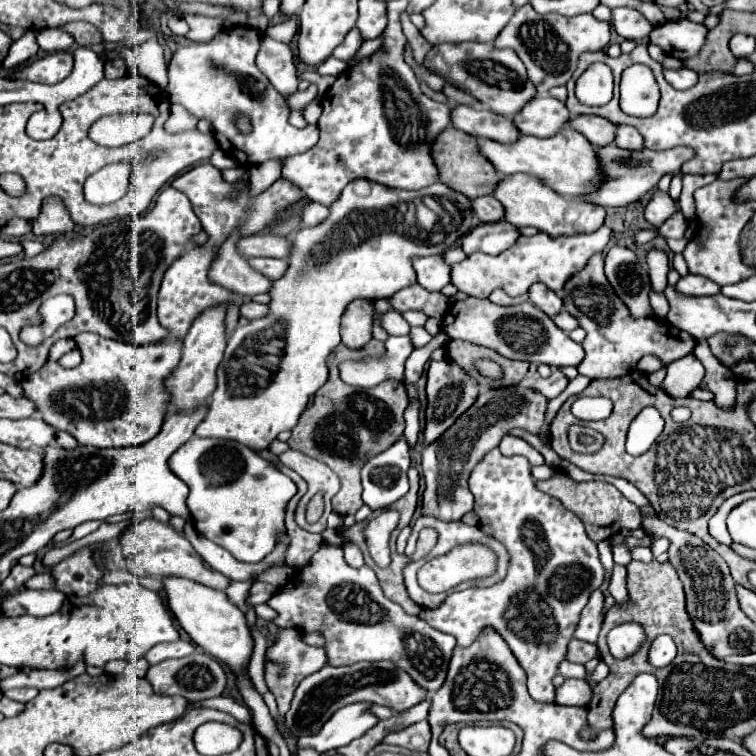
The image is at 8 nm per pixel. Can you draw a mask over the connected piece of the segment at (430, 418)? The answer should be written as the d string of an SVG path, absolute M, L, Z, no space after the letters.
M440 360L430 362L428 368L428 382L426 382L426 428L424 428L424 444L436 442L478 398L478 386L476 382L454 362Z

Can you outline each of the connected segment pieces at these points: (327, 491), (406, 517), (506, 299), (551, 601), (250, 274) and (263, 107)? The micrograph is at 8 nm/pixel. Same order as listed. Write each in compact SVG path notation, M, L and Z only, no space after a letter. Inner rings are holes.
M286 450L284 454L278 456L282 464L286 464L288 468L292 468L294 472L298 472L306 482L308 482L308 492L302 496L298 508L296 508L296 522L300 528L308 530L308 532L316 532L316 534L322 534L326 530L326 518L328 514L332 512L330 508L330 500L332 496L340 490L340 480L338 476L322 462L316 462L314 458L308 458L306 454L302 452L296 452L296 450ZM316 492L324 492L324 502L328 504L328 512L324 512L324 516L316 522L316 524L308 524L306 522L306 506L310 502L310 498L316 494Z
M416 468L408 470L408 478L410 478L410 490L404 498L400 498L396 502L396 510L400 510L400 524L398 524L396 532L400 532L400 528L410 524L412 514L416 510L416 500L418 500L418 472L416 472Z
M494 290L492 294L490 294L490 300L494 302L494 304L502 304L502 306L512 306L512 304L520 304L520 302L526 302L528 298L524 298L524 294L522 296L518 296L518 298L512 298L512 296L508 296L504 290Z
M498 448L490 450L470 474L470 492L474 494L474 512L478 516L478 526L488 536L502 542L510 554L510 566L504 580L490 588L468 588L462 592L452 592L438 608L422 610L420 618L432 628L452 634L456 646L468 648L484 628L496 630L520 666L528 676L528 692L538 702L554 702L552 678L558 672L558 664L566 656L566 646L576 630L582 608L586 606L590 594L600 588L604 580L604 568L598 558L596 542L592 542L584 530L582 520L564 508L564 504L534 486L534 476L530 474L530 464L524 456L502 456Z
M236 230L222 244L218 256L214 258L214 262L210 264L210 270L208 270L210 282L226 288L230 292L236 292L240 296L254 296L254 294L268 292L270 280L264 278L262 274L256 274L256 270L252 270L248 266L248 262L238 256L238 252L236 252L238 240L240 240L240 232Z
M234 26L216 34L208 44L184 44L178 46L168 62L168 100L184 106L194 118L210 120L214 136L222 144L220 148L232 156L238 164L262 164L266 160L288 158L308 152L318 142L318 118L320 104L310 102L304 110L308 122L306 128L294 128L288 124L288 106L274 86L260 74L254 64L260 44L260 32L248 26ZM238 116L248 116L252 132L240 134L236 128Z

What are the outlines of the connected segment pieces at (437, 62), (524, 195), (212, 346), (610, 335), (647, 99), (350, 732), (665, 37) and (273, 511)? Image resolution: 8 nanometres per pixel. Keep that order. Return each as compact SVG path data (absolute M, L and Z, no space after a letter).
M462 42L460 46L452 44L438 44L432 46L432 50L426 54L424 66L444 78L450 86L456 86L458 90L464 90L466 94L474 96L484 108L500 114L500 116L512 116L528 102L528 98L534 96L534 86L528 82L524 64L516 56L514 50L508 48L496 48L492 44L478 44L478 42Z
M510 174L502 176L492 192L492 196L504 206L504 220L522 228L522 226L534 226L540 232L546 232L550 236L564 236L564 234L584 234L598 230L604 224L604 208L592 206L588 202L578 200L566 200L554 190L540 184L540 180L526 176L526 174Z
M226 304L210 306L208 310L198 314L196 320L192 322L188 334L182 340L182 360L178 368L174 370L174 374L168 378L170 394L172 394L168 412L192 412L194 406L206 404L208 398L212 396L216 388L216 370L222 362L224 348L228 342L228 328L226 328L226 318L224 318L228 308L230 306Z
M594 254L582 270L578 270L568 278L568 282L558 294L564 300L564 310L572 314L586 330L586 338L582 342L586 356L578 364L578 372L582 376L588 376L592 380L618 378L636 370L638 360L646 354L656 356L664 366L668 366L670 362L694 352L696 340L690 334L676 330L672 324L668 324L662 318L656 316L634 318L630 314L628 306L620 298L616 298L616 292L604 274L602 254Z
M635 64L623 71L619 100L622 111L630 116L652 116L659 100L659 86L649 67Z
M366 704L344 706L332 714L332 718L320 728L318 734L302 736L298 740L300 748L314 748L318 754L328 752L330 748L342 748L352 740L360 738L366 730L376 726L378 718L370 714Z
M690 20L666 22L664 26L652 30L650 42L662 46L662 50L668 56L684 60L700 51L706 41L707 32L708 29L703 24L690 22Z
M192 436L172 454L170 468L190 488L186 506L196 530L226 548L236 560L254 564L274 552L278 538L286 532L286 506L298 488L254 450L242 446L232 450L232 444L236 442Z

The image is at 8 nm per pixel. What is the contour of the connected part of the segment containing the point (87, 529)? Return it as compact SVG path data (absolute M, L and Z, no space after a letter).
M92 520L88 522L84 522L80 525L78 525L74 530L70 538L68 538L66 541L59 542L56 544L56 547L63 547L66 546L76 540L79 540L90 533L97 530L100 525L102 524L102 521L99 520Z

